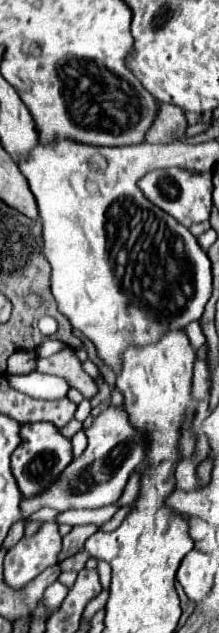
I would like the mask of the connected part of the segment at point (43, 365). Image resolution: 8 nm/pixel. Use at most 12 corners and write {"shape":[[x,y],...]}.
{"shape":[[63,347],[37,361],[39,373],[69,379],[85,399],[97,395],[97,383],[83,371],[75,351]]}

